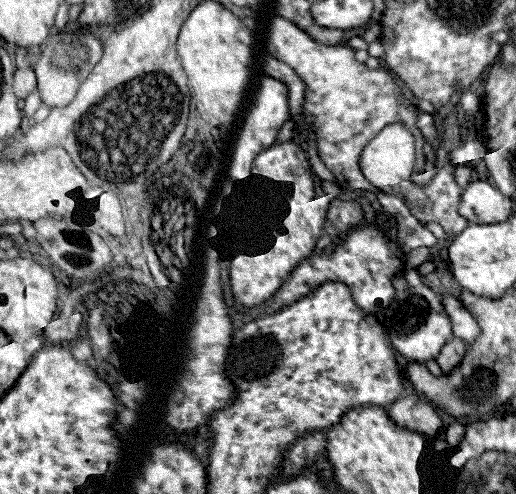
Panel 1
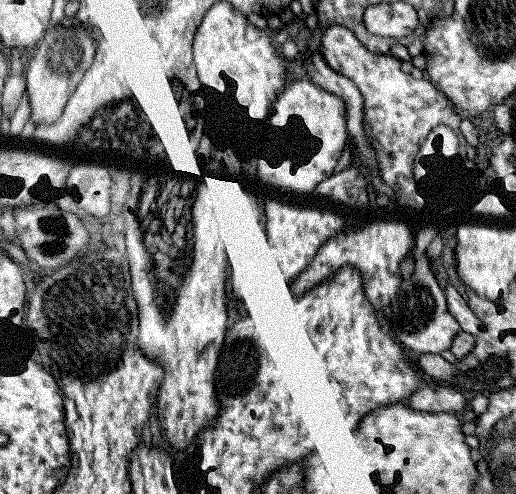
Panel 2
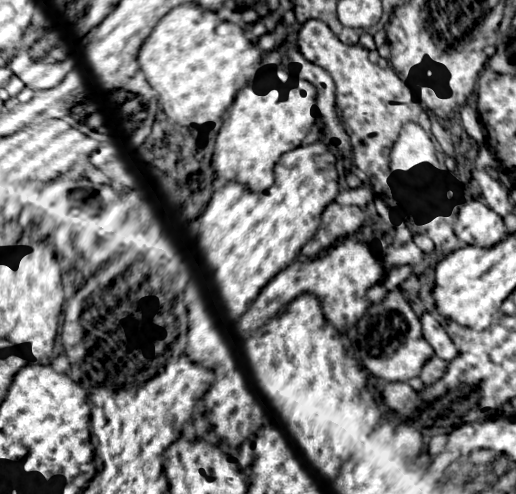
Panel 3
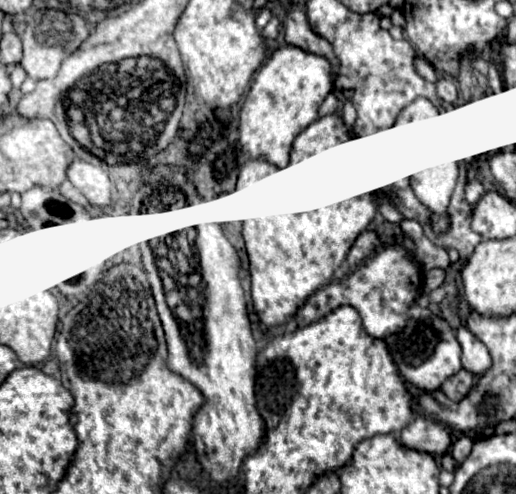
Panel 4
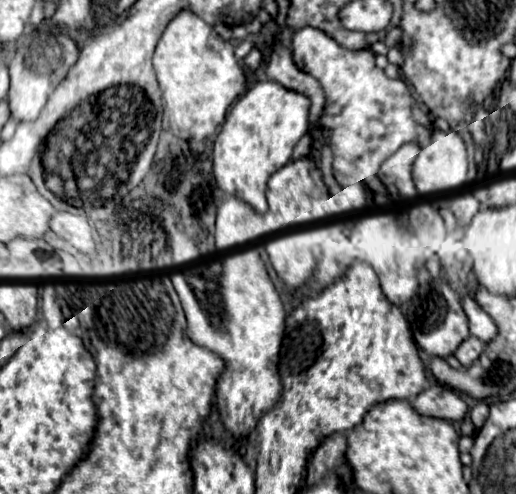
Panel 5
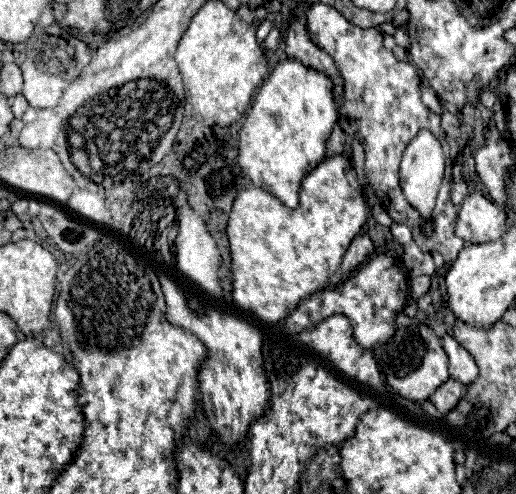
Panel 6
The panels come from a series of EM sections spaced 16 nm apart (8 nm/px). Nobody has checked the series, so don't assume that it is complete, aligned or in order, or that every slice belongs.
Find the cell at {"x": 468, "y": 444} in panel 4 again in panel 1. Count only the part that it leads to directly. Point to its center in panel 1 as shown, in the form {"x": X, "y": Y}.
{"x": 455, "y": 433}

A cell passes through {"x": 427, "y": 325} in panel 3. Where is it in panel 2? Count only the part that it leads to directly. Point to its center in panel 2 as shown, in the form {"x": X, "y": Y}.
{"x": 457, "y": 305}

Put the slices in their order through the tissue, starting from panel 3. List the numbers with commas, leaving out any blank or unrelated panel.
3, 2, 1, 5, 6, 4

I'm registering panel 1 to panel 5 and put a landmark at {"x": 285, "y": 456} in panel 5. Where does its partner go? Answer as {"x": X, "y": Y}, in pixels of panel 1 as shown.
{"x": 252, "y": 448}

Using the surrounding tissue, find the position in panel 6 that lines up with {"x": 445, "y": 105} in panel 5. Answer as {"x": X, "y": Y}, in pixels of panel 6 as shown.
{"x": 452, "y": 89}

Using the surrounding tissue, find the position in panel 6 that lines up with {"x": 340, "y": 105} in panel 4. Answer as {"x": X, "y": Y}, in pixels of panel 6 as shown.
{"x": 348, "y": 141}

